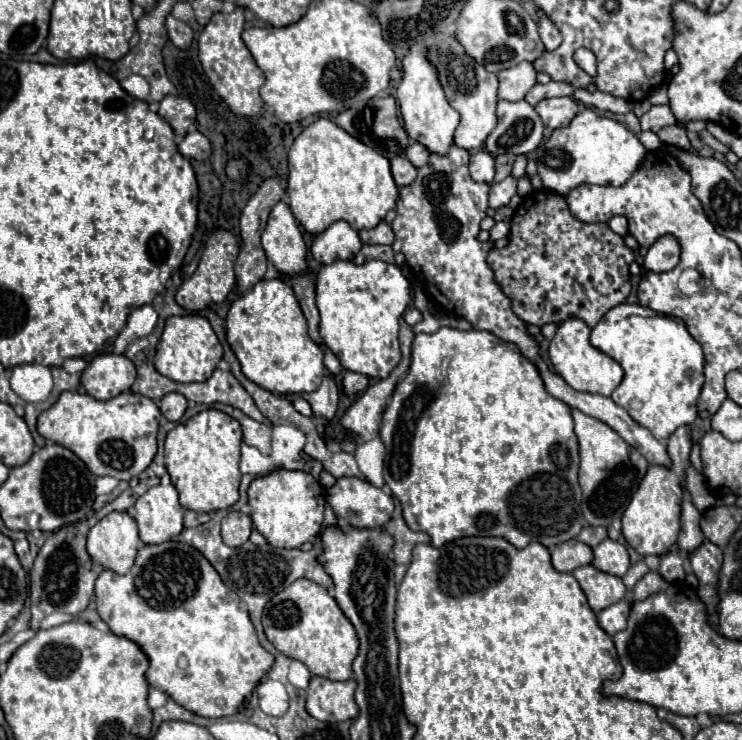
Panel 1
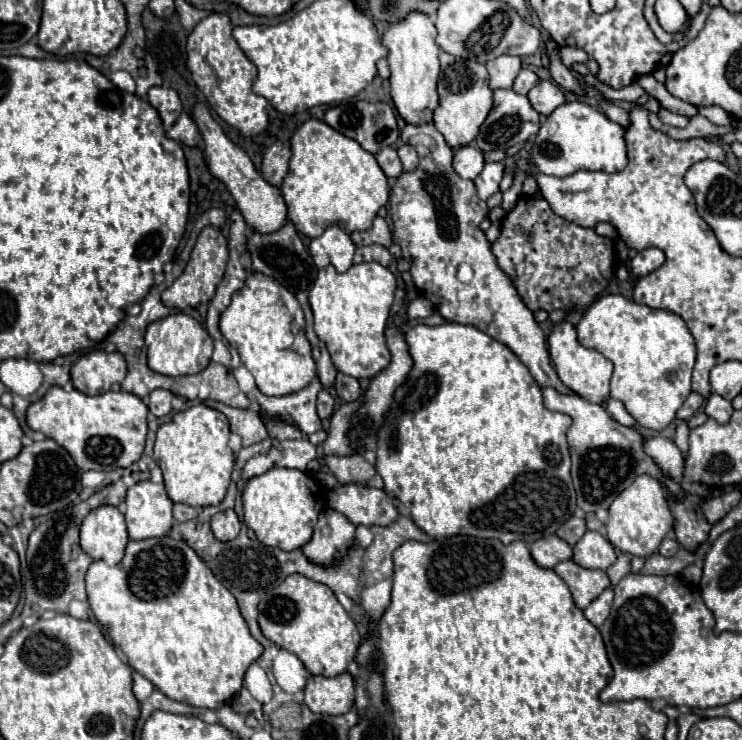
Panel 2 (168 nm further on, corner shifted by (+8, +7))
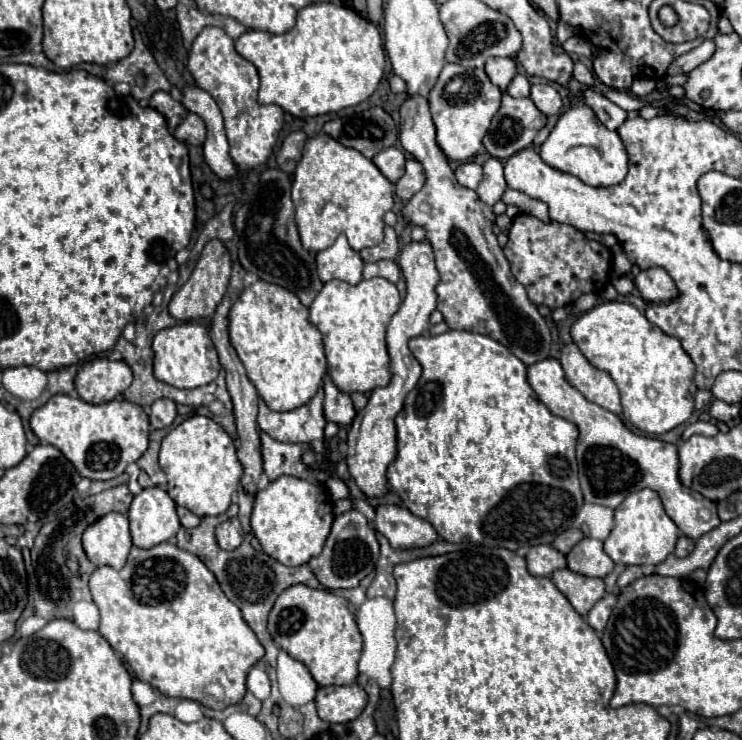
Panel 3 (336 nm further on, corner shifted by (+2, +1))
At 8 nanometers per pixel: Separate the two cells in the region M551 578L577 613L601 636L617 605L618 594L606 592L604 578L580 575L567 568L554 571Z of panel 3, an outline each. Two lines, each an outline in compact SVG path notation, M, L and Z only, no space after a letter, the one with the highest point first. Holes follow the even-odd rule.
M567 568L554 571L551 578L572 607L585 619L594 604L598 603L603 595L607 595L604 578L580 575Z
M612 593L603 595L602 599L594 604L594 607L588 612L586 620L598 636L603 634L604 628L606 628L606 624L608 624L610 614L612 614L615 605L617 605L617 596L618 594Z

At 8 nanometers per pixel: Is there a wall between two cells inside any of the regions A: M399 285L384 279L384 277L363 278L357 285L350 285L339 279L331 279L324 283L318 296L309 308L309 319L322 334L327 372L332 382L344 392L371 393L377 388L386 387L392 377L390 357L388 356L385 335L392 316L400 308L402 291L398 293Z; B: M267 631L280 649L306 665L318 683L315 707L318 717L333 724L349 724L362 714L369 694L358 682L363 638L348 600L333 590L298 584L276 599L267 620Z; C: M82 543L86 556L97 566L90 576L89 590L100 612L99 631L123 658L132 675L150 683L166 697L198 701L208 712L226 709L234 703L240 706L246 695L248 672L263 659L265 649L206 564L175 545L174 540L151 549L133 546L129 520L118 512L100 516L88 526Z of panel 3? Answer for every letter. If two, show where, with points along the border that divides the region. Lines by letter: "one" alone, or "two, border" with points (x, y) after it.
A: one
B: two, border (357, 681), (343, 685), (324, 685), (319, 687)
C: two, border (133, 546), (121, 568), (116, 569), (108, 565), (97, 567)

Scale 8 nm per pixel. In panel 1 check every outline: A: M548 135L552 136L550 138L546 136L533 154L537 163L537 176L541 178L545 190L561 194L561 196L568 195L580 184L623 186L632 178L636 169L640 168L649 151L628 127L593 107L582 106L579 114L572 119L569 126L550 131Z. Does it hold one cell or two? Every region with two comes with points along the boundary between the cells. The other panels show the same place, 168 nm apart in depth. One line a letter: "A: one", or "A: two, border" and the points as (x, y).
A: one

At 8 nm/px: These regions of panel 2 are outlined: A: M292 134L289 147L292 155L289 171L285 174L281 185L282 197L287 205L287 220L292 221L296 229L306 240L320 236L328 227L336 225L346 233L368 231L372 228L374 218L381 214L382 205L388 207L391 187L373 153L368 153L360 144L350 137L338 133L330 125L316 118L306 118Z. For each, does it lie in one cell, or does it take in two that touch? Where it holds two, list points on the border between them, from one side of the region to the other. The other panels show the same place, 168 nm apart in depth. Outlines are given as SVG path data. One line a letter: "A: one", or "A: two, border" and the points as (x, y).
A: one

